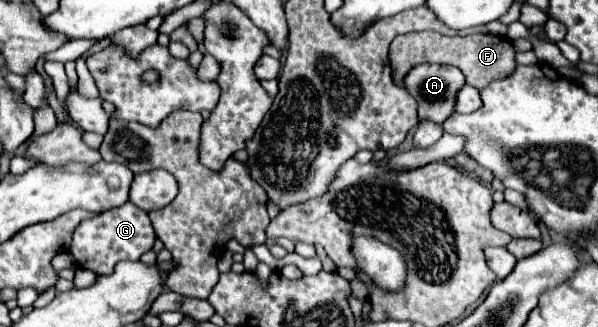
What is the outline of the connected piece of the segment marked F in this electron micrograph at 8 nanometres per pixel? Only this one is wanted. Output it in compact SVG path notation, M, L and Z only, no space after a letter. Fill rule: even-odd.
M421 31L421 33L407 33L399 35L391 43L389 51L391 67L393 67L393 81L399 87L405 87L405 75L421 63L439 63L439 65L455 65L463 71L465 79L469 85L475 89L485 87L493 79L503 79L507 77L515 63L515 47L513 41L505 35L489 35L489 33L479 33L479 35L467 35L467 37L447 37L437 31Z

